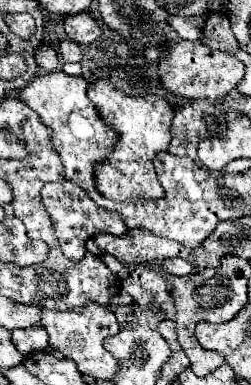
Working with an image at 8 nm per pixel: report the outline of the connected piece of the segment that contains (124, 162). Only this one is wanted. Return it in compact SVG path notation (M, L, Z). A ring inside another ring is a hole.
M99 79L95 85L87 91L91 103L97 107L103 121L111 123L111 127L117 127L121 133L115 151L111 157L103 159L95 167L95 181L97 189L113 199L113 201L127 201L133 197L143 199L159 199L163 197L163 187L153 167L153 157L167 149L171 143L171 121L173 121L173 107L153 93L147 95L127 95L117 91L109 81Z

